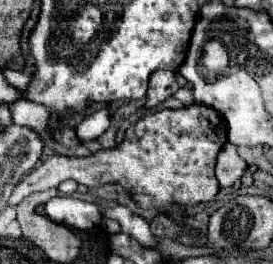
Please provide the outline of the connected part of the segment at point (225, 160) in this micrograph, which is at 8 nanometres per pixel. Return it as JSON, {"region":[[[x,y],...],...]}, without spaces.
{"region":[[[225,143],[217,157],[217,179],[221,187],[231,187],[235,181],[241,179],[241,175],[247,171],[247,163],[237,155],[237,147],[231,143]]]}

